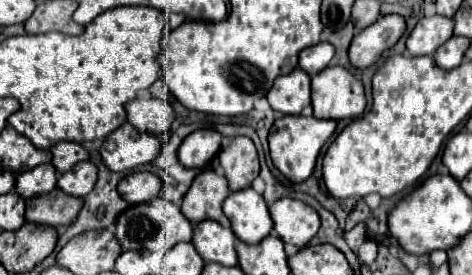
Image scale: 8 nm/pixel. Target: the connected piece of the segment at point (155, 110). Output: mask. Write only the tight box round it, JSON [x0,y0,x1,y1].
[125,98,173,134]

